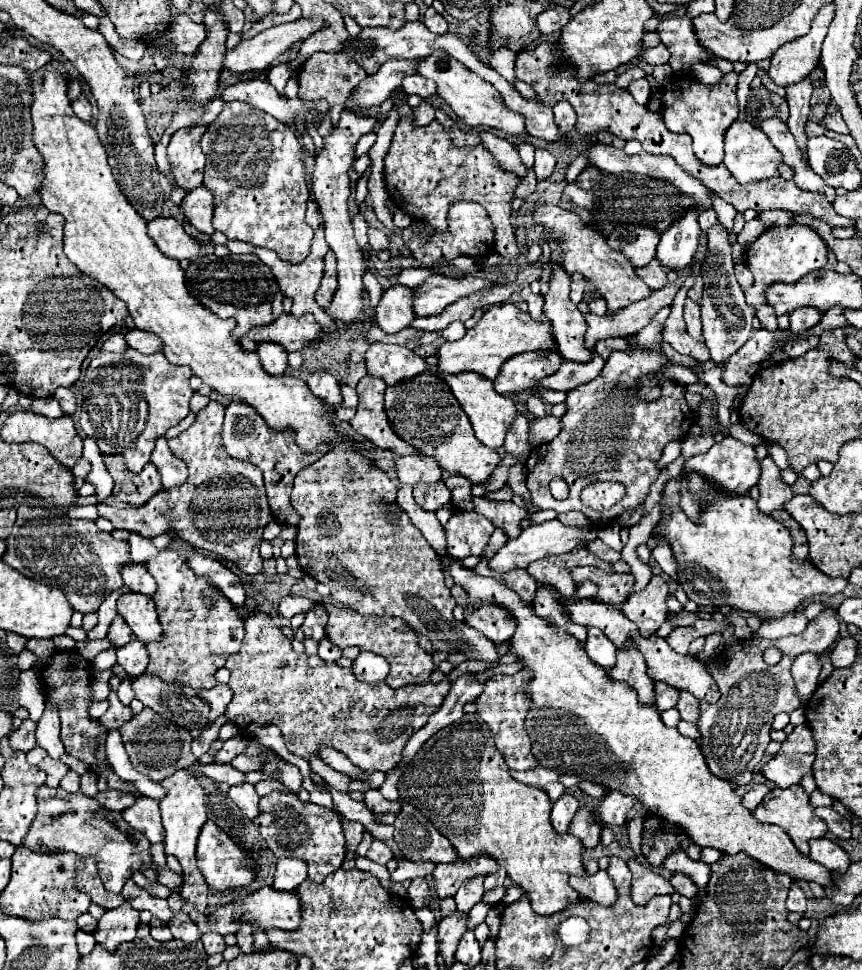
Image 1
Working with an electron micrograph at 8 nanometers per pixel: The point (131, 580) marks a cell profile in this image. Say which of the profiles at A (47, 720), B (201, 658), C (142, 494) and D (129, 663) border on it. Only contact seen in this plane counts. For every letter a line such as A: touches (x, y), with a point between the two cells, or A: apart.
A: apart
B: touches (153, 578)
C: apart
D: apart

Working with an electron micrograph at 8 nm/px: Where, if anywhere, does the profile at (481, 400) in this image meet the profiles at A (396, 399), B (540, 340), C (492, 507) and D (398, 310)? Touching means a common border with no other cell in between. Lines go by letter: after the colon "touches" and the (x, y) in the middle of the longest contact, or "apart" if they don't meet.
A: touches (464, 413)
B: touches (466, 370)
C: apart
D: apart

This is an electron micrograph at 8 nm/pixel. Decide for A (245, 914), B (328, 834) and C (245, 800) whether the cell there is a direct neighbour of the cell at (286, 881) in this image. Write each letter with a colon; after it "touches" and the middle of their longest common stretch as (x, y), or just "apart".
A: touches (281, 890)
B: touches (301, 860)
C: apart

